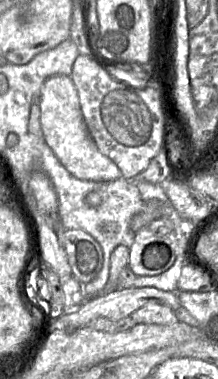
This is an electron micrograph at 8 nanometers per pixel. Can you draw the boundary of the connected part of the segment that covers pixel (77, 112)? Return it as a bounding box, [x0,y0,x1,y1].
[40,75,122,182]

